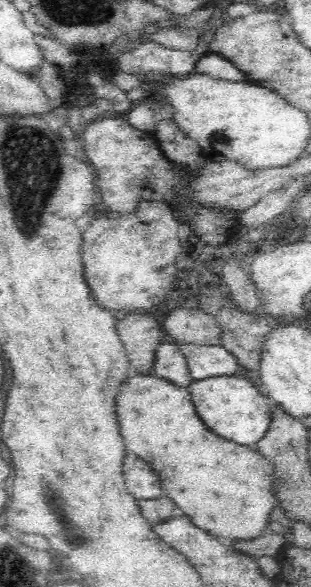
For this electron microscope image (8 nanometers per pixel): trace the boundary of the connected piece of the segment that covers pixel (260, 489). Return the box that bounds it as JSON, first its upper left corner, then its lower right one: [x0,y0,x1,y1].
[117,342,281,543]

